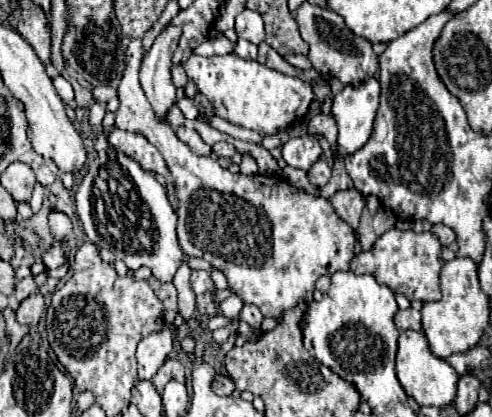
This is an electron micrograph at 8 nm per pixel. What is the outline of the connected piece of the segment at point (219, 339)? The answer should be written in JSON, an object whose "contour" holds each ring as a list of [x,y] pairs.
{"contour":[[[234,317],[232,319],[232,323],[228,326],[218,328],[212,332],[213,340],[216,343],[224,343],[226,339],[228,339],[228,335],[232,335],[232,333],[236,333],[238,326],[239,326],[239,318]]]}

